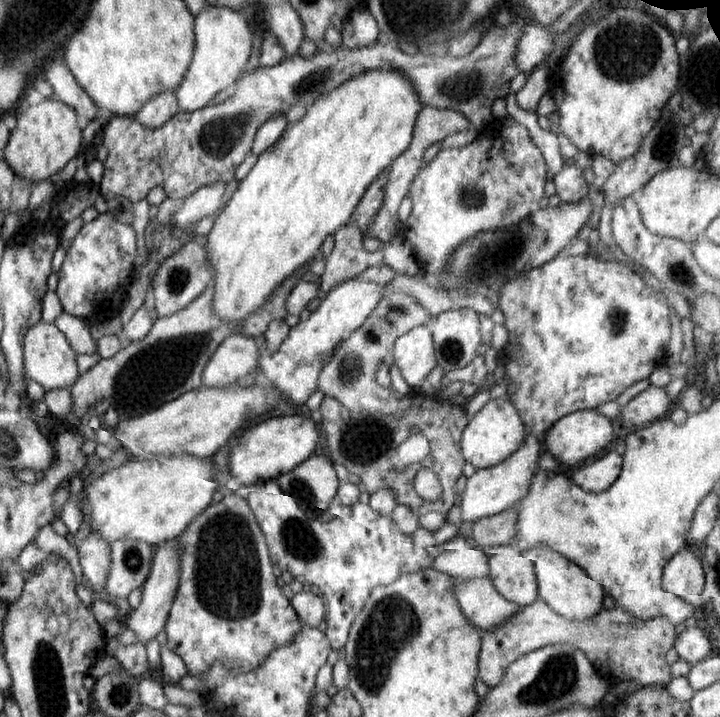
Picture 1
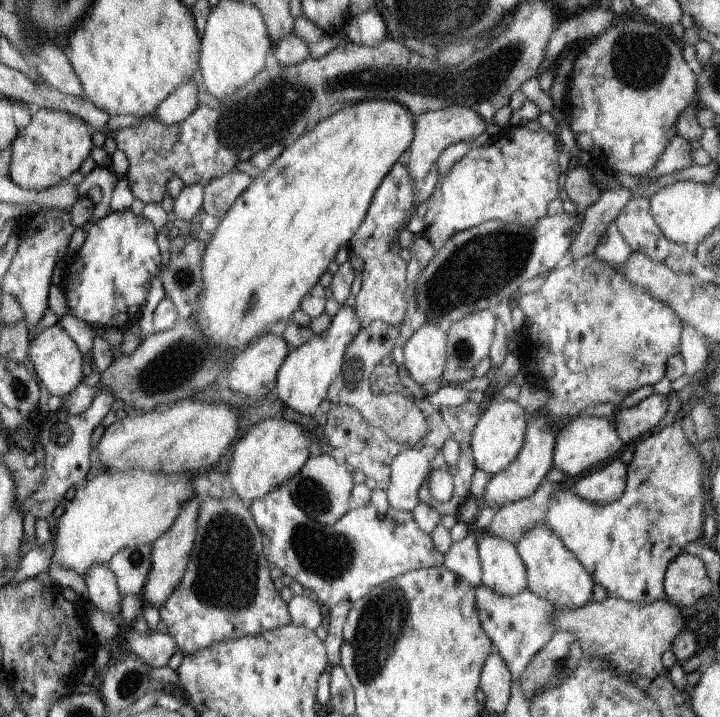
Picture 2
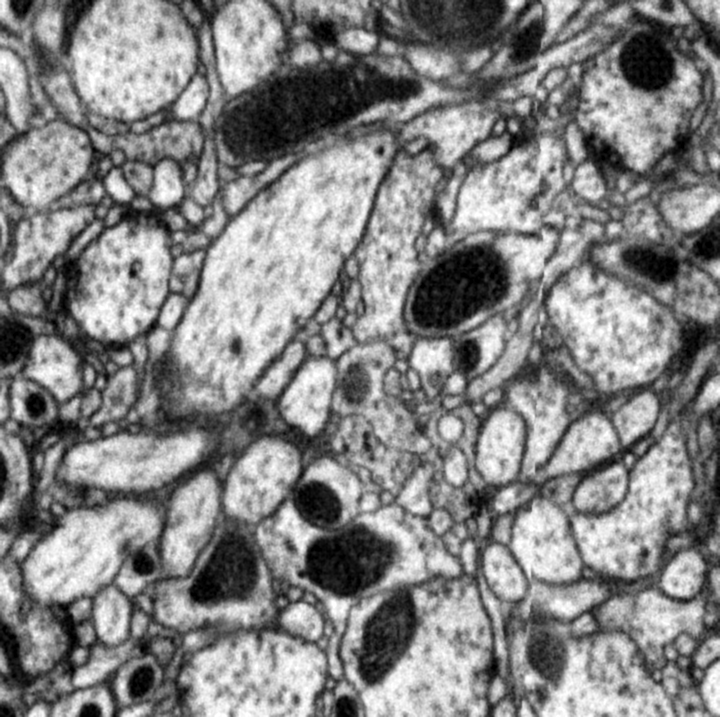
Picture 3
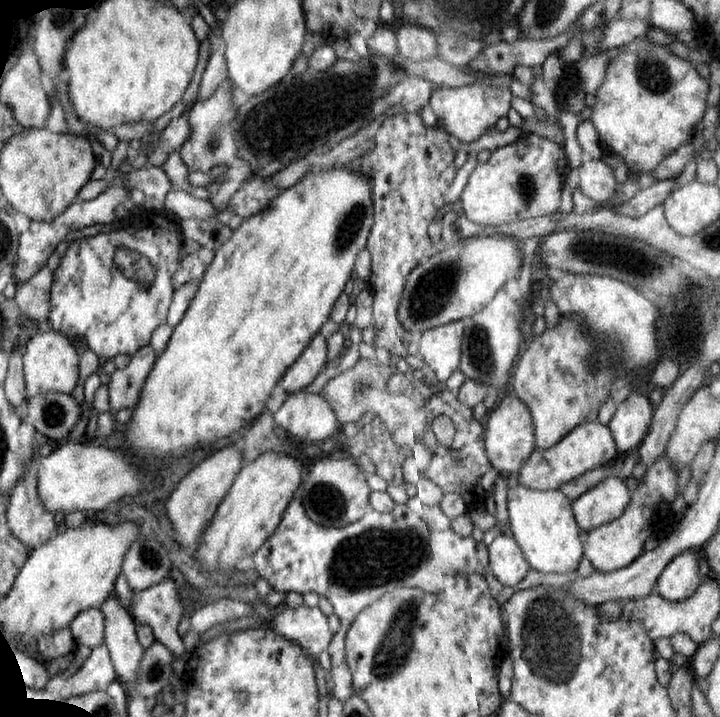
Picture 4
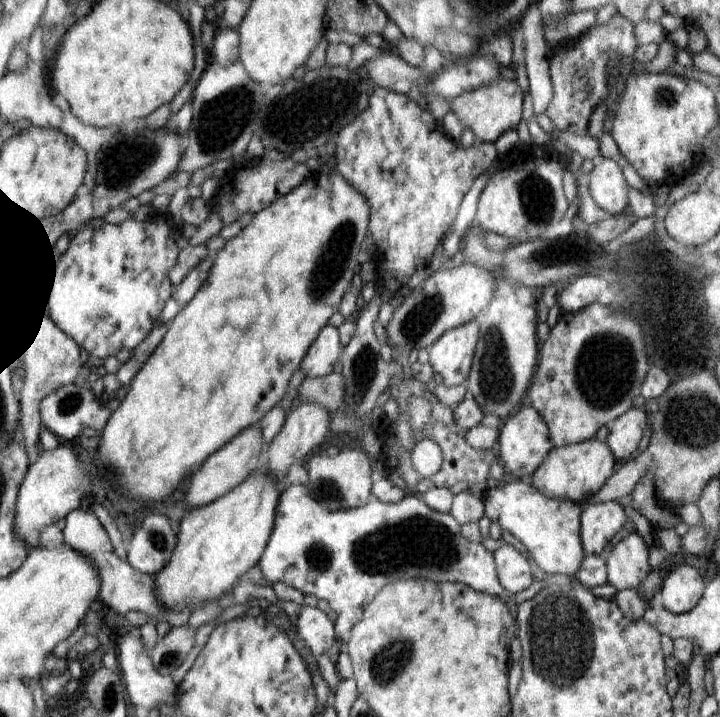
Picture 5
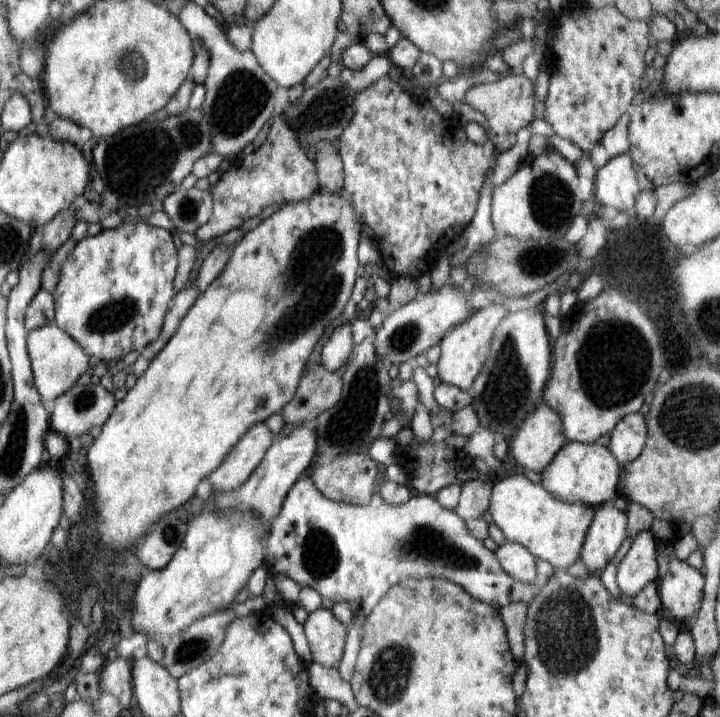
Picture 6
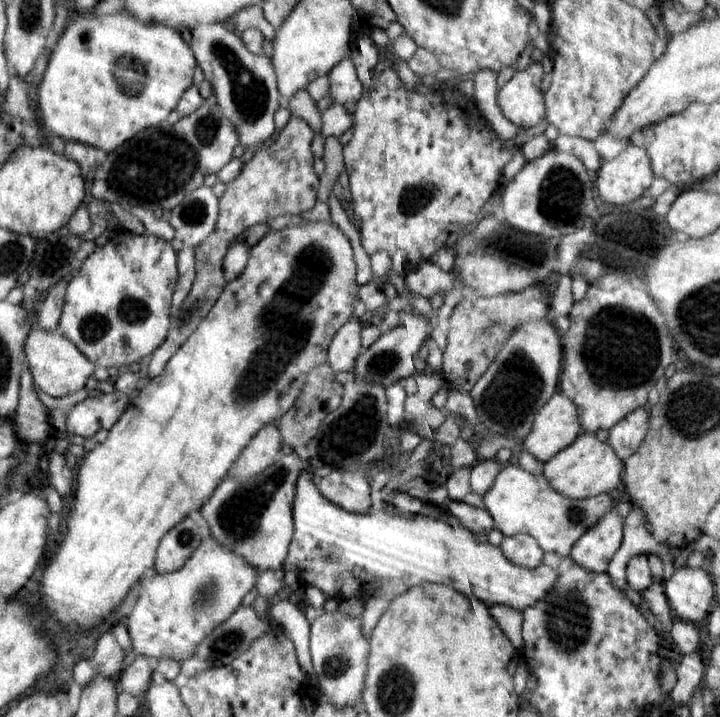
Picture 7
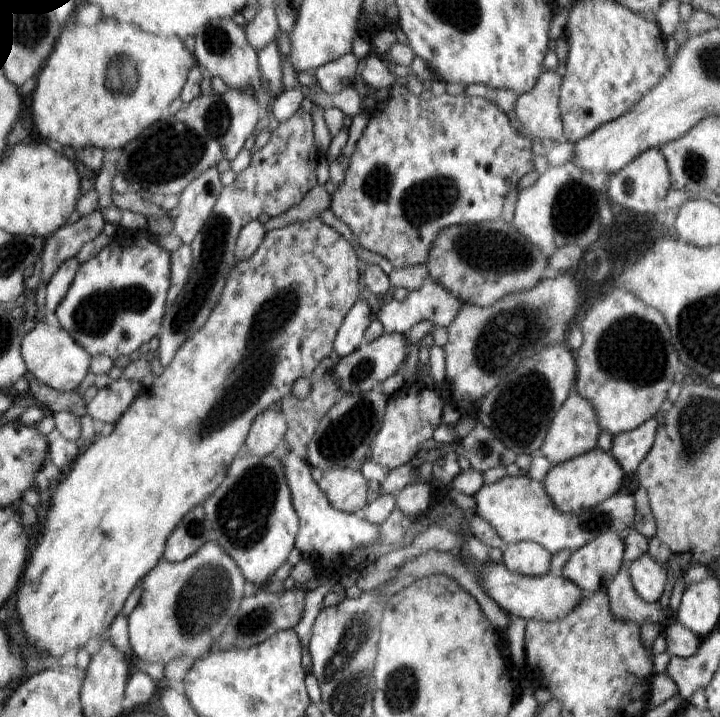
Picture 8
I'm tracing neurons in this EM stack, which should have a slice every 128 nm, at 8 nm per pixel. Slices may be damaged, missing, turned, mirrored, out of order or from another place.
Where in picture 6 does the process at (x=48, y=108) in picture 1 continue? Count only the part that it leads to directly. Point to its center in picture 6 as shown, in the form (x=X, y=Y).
(x=38, y=178)

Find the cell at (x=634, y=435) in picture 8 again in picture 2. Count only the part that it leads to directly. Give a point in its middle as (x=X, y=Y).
(x=632, y=423)

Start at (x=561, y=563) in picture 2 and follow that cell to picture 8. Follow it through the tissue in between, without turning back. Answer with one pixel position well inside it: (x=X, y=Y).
(x=517, y=508)

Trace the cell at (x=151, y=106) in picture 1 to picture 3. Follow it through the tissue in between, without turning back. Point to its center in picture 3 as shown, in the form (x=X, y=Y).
(x=192, y=103)

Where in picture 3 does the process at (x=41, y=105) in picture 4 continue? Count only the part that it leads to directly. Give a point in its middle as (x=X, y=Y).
(x=12, y=75)

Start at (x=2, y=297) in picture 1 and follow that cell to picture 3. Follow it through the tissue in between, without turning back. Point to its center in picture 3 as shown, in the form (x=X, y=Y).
(x=48, y=234)

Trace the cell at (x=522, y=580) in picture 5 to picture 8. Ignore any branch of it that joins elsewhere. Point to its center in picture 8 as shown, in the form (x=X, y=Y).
(x=527, y=559)

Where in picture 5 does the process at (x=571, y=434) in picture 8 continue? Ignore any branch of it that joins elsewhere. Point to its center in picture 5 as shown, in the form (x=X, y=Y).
(x=524, y=441)

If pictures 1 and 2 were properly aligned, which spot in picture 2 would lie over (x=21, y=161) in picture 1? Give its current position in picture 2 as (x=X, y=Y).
(x=27, y=163)

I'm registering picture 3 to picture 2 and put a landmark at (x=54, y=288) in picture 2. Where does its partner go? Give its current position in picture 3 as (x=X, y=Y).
(x=54, y=294)

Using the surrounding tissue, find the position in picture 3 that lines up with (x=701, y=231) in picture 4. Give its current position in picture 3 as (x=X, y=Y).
(x=702, y=233)

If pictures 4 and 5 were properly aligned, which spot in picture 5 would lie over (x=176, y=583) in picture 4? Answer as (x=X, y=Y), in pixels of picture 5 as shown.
(x=175, y=575)

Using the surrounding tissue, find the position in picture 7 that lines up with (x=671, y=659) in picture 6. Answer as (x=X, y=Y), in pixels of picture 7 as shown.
(x=669, y=652)

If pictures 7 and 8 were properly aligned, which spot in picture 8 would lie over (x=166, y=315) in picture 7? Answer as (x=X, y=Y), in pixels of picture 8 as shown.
(x=164, y=308)

